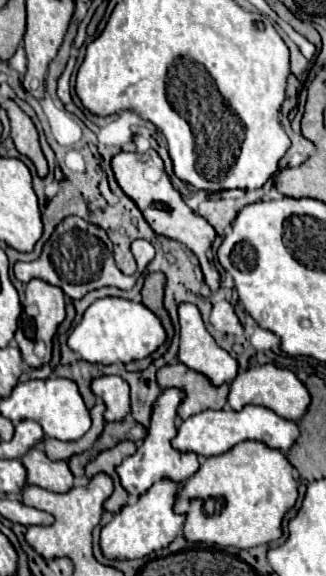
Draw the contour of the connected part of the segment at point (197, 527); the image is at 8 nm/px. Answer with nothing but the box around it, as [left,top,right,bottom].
[174,440,298,548]

